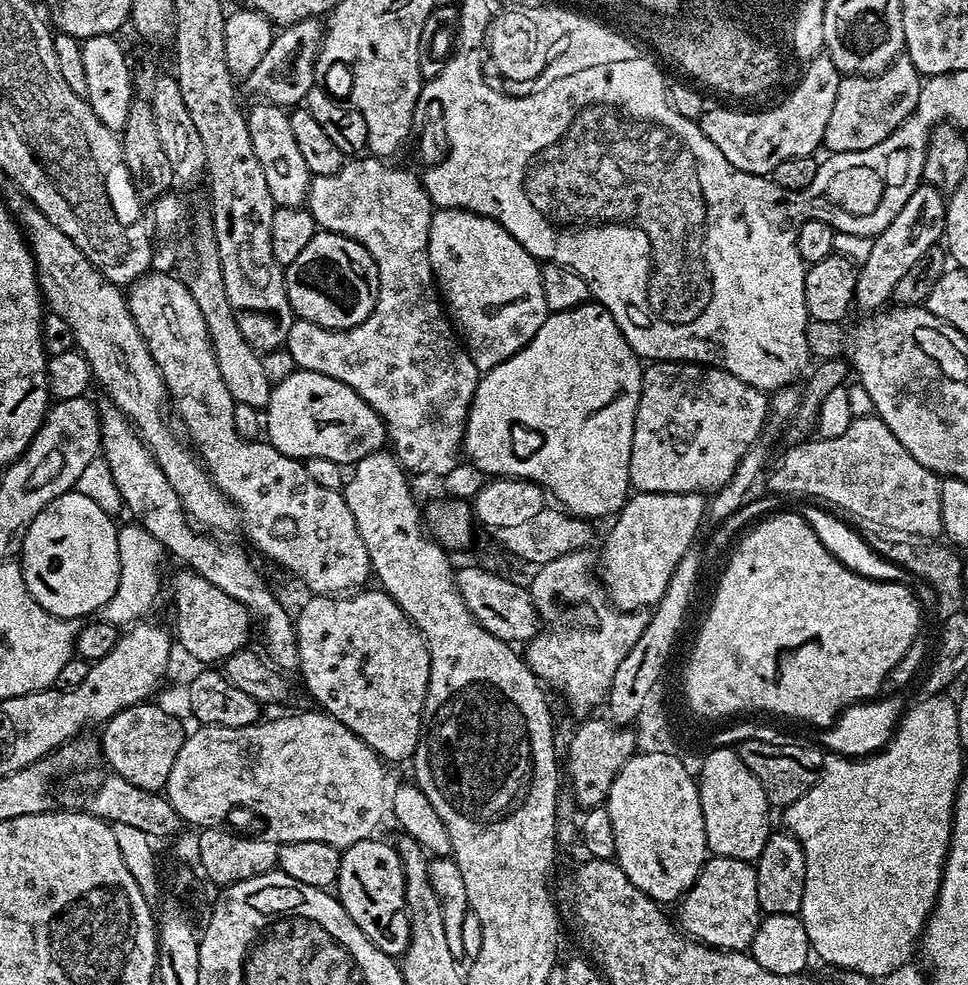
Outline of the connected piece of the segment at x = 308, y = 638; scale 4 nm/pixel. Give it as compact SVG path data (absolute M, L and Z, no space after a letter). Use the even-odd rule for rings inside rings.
M356 590L351 594L340 594L335 596L313 595L312 600L304 604L304 609L300 612L300 617L295 617L294 632L296 628L296 652L300 655L300 676L304 679L304 684L308 687L308 692L317 700L319 707L328 715L334 717L342 726L346 726L355 736L360 738L367 748L371 748L381 761L404 760L415 757L416 744L420 740L420 730L422 727L422 717L424 714L424 699L428 689L428 679L430 678L430 654L426 642L422 638L420 631L412 625L412 619L402 611L398 602L390 598L383 590L368 592L369 590Z

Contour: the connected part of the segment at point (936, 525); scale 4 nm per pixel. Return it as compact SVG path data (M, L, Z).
M875 414L867 416L855 417L852 425L846 430L846 434L838 434L838 438L826 438L825 440L819 438L809 438L799 444L791 445L787 449L789 452L785 454L780 460L780 465L776 469L771 469L770 475L767 477L768 484L776 492L781 492L782 495L788 496L793 492L796 496L813 496L813 501L823 503L828 506L830 504L837 504L840 508L845 508L846 511L852 512L851 515L855 518L870 518L870 522L882 522L882 526L891 526L894 530L906 530L906 534L918 534L919 536L925 534L940 534L944 531L944 523L942 522L942 498L940 497L940 481L941 477L935 472L922 466L921 463L910 454L910 450L906 450L906 446L902 446L902 442L898 442L898 438L894 438L894 434L890 434L890 430L882 421L880 417Z

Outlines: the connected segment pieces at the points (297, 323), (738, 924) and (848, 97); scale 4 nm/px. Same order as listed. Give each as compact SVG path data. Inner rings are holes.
M368 154L363 158L349 159L334 174L312 177L312 184L308 188L306 207L310 215L316 219L317 229L333 232L334 234L342 234L346 238L354 238L354 242L358 242L362 246L366 246L366 250L370 250L370 258L374 258L374 262L378 266L378 298L374 302L374 310L370 315L361 324L353 328L323 328L314 322L306 322L299 318L293 319L286 347L290 358L294 358L297 369L305 368L311 372L326 374L330 378L338 378L338 382L350 386L350 390L358 393L384 419L387 439L391 443L392 440L396 443L394 455L409 473L421 472L424 476L443 478L448 471L454 470L458 463L458 457L461 455L464 443L464 427L468 425L468 411L472 405L472 399L476 393L476 385L480 382L482 372L481 369L474 366L472 355L458 339L457 333L446 315L445 305L438 295L436 277L432 275L430 254L428 253L428 239L430 238L430 222L434 211L433 202L426 194L419 175L415 176L414 173L407 172L404 168L391 168L388 164L391 163Z
M712 856L704 861L694 886L678 901L681 929L692 939L728 952L748 950L762 919L756 869L747 860Z
M906 54L899 55L888 68L876 75L841 75L838 98L834 98L834 110L830 110L830 122L826 122L823 147L829 153L860 151L882 142L918 106L921 83L920 71Z

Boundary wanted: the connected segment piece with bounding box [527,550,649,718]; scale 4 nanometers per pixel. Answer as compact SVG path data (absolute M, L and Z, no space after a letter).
M588 550L572 552L546 562L533 571L532 584L527 585L544 627L530 641L530 667L549 689L557 688L564 695L569 710L580 716L576 718L591 717L595 713L592 711L607 701L610 682L614 682L614 670L618 670L618 662L622 662L622 658L626 658L626 654L634 650L634 642L642 638L642 630L646 630L649 618L647 611L622 612L613 606L594 571L598 564L597 557L590 553Z

